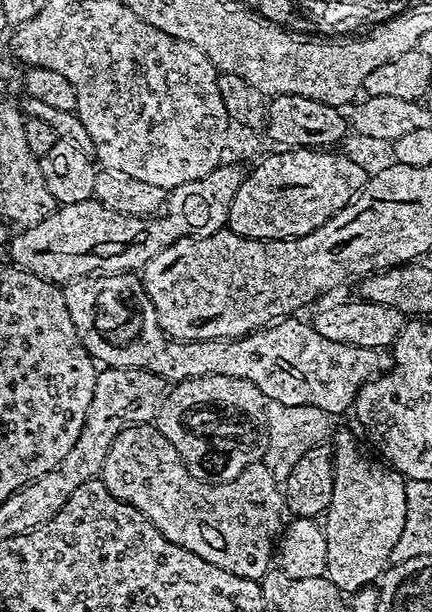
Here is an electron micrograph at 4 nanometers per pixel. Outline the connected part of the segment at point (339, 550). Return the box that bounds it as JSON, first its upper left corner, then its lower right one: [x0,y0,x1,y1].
[326,423,411,590]

